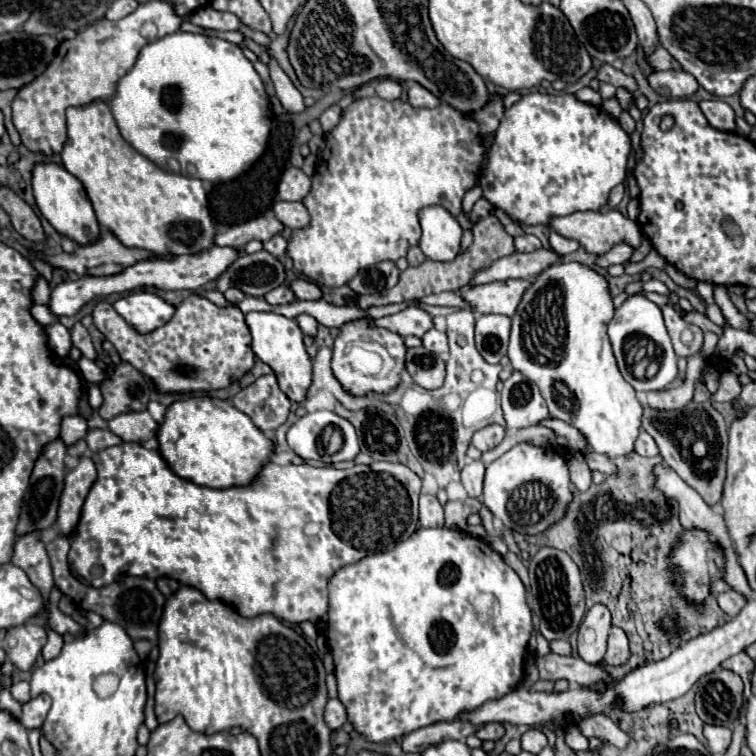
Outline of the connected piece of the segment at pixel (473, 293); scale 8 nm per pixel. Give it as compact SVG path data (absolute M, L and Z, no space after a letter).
M506 279L494 281L478 287L462 287L462 297L480 313L500 313L512 317L524 291L532 285L532 281L524 279Z

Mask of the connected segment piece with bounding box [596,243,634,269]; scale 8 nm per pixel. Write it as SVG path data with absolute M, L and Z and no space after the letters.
M616 245L616 247L612 247L608 253L604 253L604 255L596 255L596 265L598 267L610 267L610 265L616 265L616 263L628 263L628 259L630 259L630 255L632 255L632 247L628 247L628 245Z

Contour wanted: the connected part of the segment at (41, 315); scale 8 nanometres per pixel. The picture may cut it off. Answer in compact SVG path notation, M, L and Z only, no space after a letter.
M32 305L30 311L32 311L32 317L34 317L38 323L42 323L42 325L50 325L50 323L56 323L56 321L58 321L58 319L48 311L46 305Z

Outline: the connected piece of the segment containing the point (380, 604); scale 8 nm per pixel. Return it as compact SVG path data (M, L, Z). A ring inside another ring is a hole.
M420 527L406 541L400 541L392 551L382 551L360 559L358 563L344 565L334 577L328 581L328 645L334 657L334 675L338 679L338 699L348 709L348 721L354 729L366 735L368 741L394 741L396 737L408 735L420 727L438 723L438 721L454 721L458 713L472 711L486 703L488 699L498 699L516 689L518 681L524 675L524 653L528 641L532 637L532 613L526 603L526 591L512 567L508 567L500 553L496 553L482 539L476 539L464 531L452 531L448 527L440 529L424 529Z

